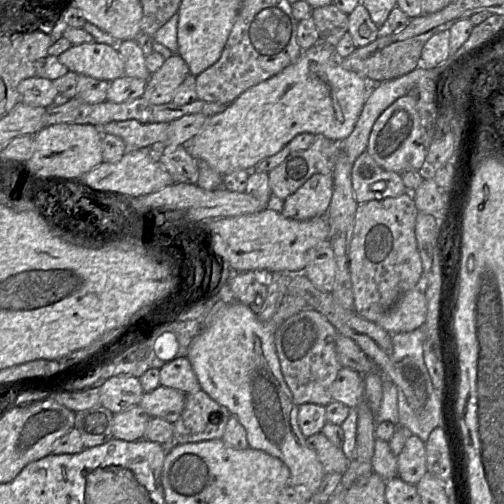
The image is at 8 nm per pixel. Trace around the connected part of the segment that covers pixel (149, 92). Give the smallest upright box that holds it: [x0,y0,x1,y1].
[142,54,190,105]

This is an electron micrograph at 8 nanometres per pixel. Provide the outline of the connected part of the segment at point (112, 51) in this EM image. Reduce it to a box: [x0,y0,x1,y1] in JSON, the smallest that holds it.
[57,43,124,82]

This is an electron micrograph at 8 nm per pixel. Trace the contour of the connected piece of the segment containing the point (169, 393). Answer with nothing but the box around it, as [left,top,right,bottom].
[139,385,185,424]

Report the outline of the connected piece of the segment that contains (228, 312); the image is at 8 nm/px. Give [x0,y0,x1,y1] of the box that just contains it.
[186,294,325,500]

